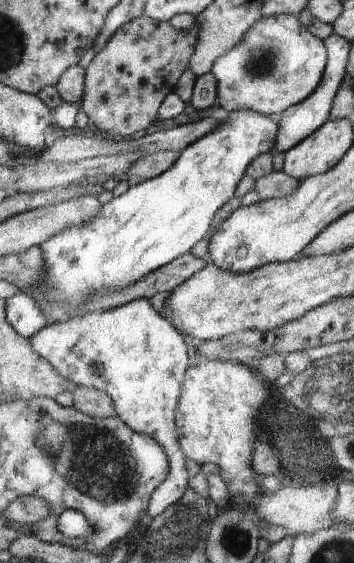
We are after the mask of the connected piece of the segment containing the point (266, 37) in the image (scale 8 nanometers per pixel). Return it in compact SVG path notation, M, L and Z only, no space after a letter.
M298 16L262 17L243 37L214 61L211 72L216 80L218 112L228 114L247 110L262 116L283 113L307 99L321 83L328 58L325 44L301 26Z

